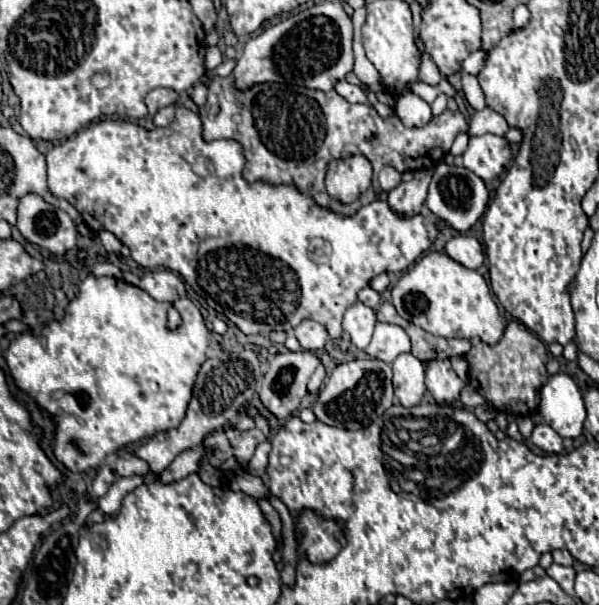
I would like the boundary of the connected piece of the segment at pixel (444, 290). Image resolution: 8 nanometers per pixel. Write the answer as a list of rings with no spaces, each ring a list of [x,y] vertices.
[[[427,252],[411,270],[399,278],[391,294],[393,306],[405,320],[435,336],[467,340],[475,336],[485,344],[495,346],[505,332],[505,322],[491,298],[491,290],[485,278],[477,274],[477,270],[461,266],[443,252]]]

